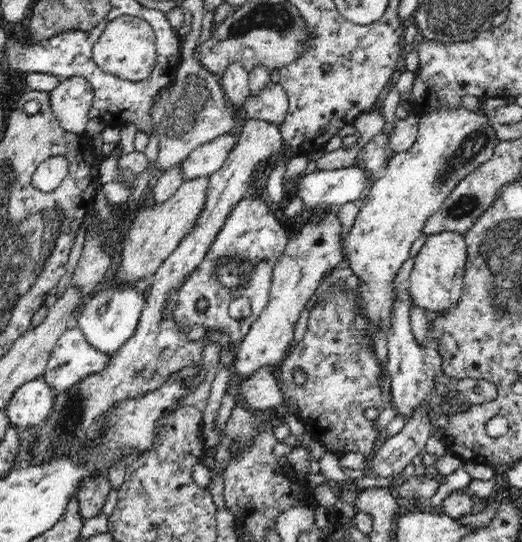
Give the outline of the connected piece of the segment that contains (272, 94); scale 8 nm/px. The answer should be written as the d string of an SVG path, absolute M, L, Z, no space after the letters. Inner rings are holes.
M268 83L258 94L248 96L244 102L246 118L259 118L280 127L288 112L289 100L279 83Z

